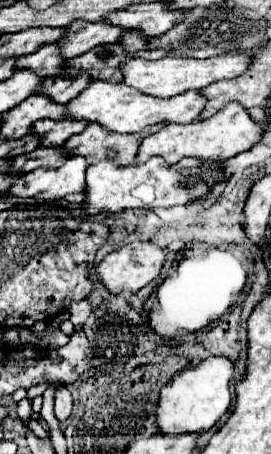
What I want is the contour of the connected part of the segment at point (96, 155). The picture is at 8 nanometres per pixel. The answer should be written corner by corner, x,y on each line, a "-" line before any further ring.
91,123
83,133
73,135
63,147
69,147
73,155
85,155
91,165
107,157
115,157
121,165
129,165
135,163
141,141
147,135
159,131
163,125
165,123
151,125
141,133
115,133
101,127
99,123

